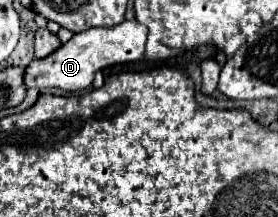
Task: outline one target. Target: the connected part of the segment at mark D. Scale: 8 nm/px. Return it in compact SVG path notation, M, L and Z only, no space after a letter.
M125 20L113 28L89 28L73 34L73 38L61 44L55 52L45 58L35 58L25 68L23 82L27 88L61 88L61 90L85 90L91 86L97 70L113 64L135 62L143 58L147 40L147 28L135 20Z

